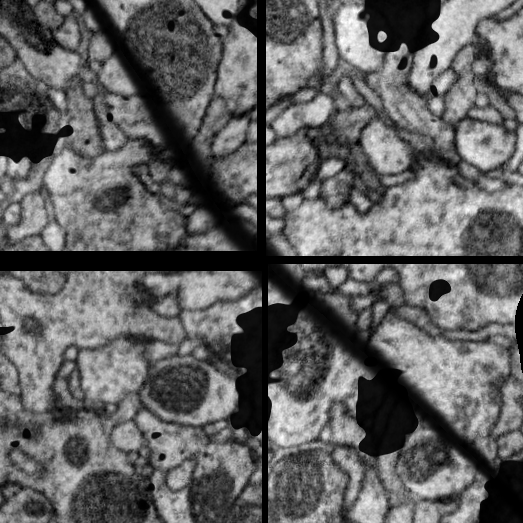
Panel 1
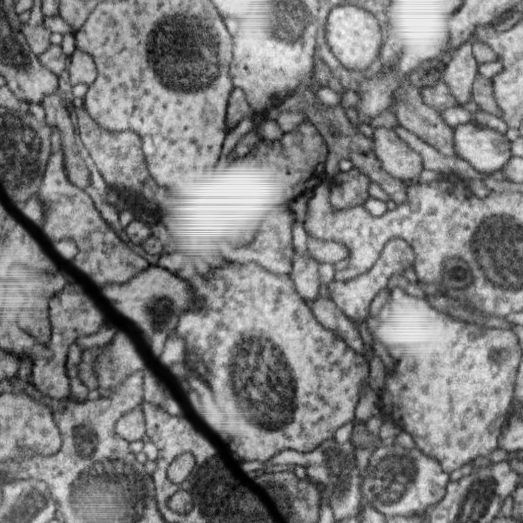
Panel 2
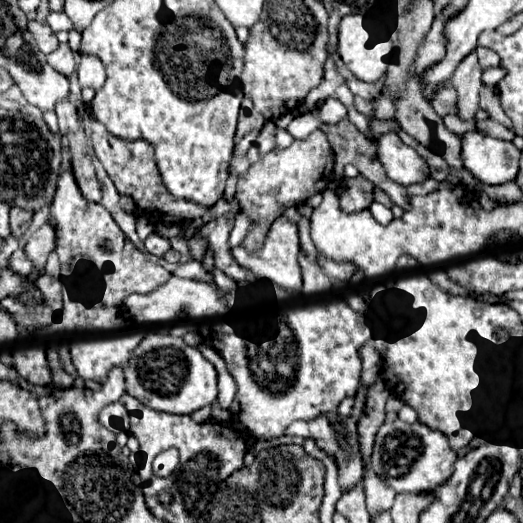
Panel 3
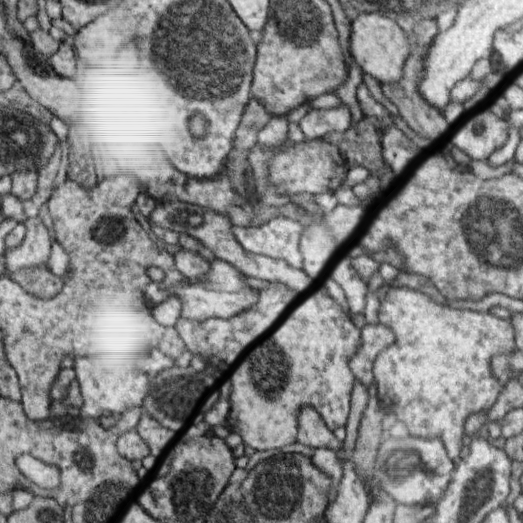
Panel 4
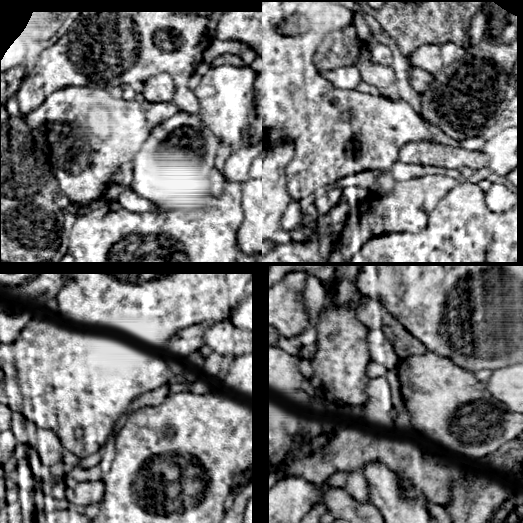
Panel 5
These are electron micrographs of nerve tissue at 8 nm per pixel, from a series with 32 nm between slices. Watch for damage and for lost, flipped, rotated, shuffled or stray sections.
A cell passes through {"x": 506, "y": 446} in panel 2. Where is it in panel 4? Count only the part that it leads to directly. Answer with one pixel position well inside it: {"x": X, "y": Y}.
{"x": 516, "y": 422}

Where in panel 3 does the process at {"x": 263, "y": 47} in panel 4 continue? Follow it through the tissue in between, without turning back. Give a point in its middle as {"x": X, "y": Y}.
{"x": 286, "y": 56}

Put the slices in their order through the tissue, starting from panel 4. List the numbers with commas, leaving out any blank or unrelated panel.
4, 1, 5, 3, 2

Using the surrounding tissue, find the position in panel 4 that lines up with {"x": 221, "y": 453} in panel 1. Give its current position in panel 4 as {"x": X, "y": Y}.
{"x": 200, "y": 447}

